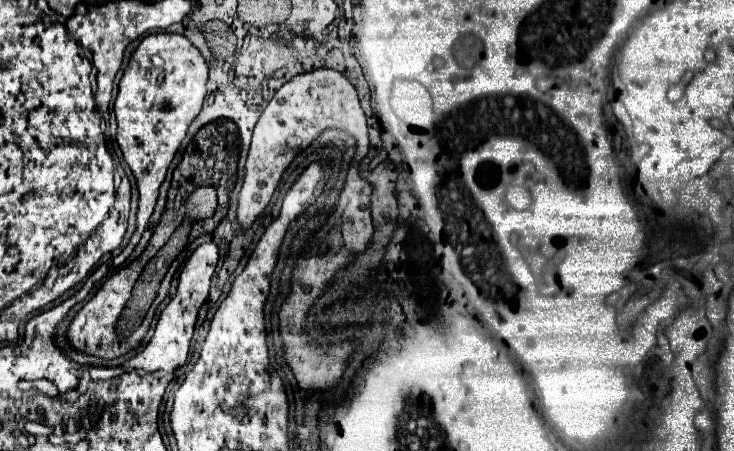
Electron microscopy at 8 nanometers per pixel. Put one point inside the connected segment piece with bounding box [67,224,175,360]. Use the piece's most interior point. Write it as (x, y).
(92, 331)

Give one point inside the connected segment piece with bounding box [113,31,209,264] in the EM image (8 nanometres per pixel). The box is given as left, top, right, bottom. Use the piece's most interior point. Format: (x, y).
(162, 90)

